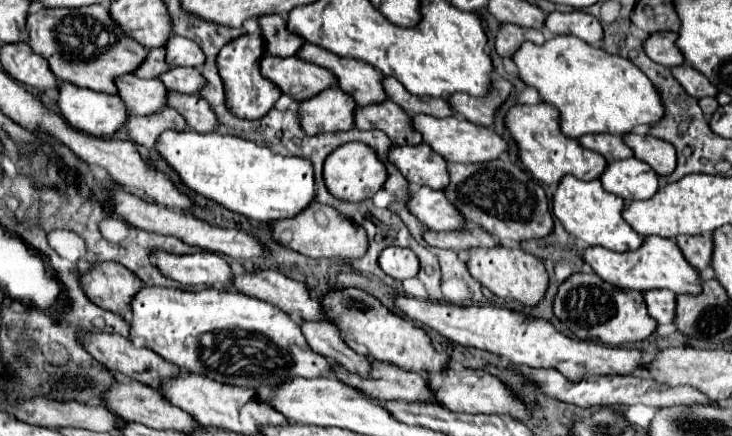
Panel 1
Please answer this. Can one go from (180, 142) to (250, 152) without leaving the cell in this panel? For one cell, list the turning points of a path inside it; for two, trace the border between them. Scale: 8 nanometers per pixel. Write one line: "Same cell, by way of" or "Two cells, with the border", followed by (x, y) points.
Same cell, by way of (213, 150)

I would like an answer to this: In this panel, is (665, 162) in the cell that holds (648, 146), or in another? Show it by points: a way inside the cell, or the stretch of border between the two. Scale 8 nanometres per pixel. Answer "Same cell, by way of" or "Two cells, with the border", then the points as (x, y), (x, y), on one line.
Same cell, by way of (650, 154)

